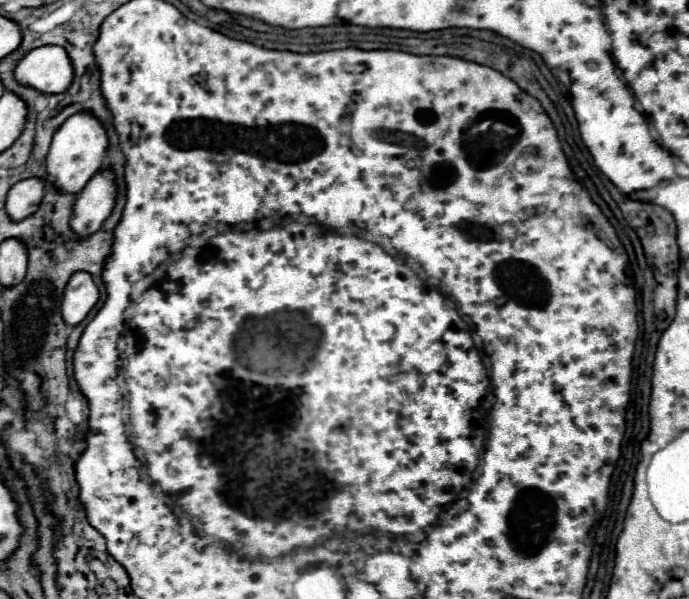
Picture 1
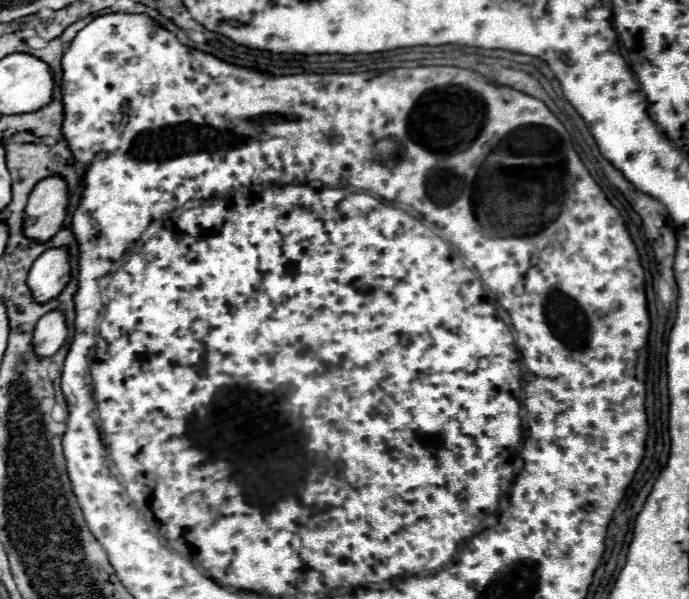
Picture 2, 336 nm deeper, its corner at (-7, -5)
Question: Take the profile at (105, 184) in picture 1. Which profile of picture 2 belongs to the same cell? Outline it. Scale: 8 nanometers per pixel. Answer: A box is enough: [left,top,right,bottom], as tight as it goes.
[26,249,70,303]

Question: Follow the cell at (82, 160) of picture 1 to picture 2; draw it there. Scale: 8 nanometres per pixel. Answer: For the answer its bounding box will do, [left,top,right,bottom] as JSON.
[22,179,68,243]

